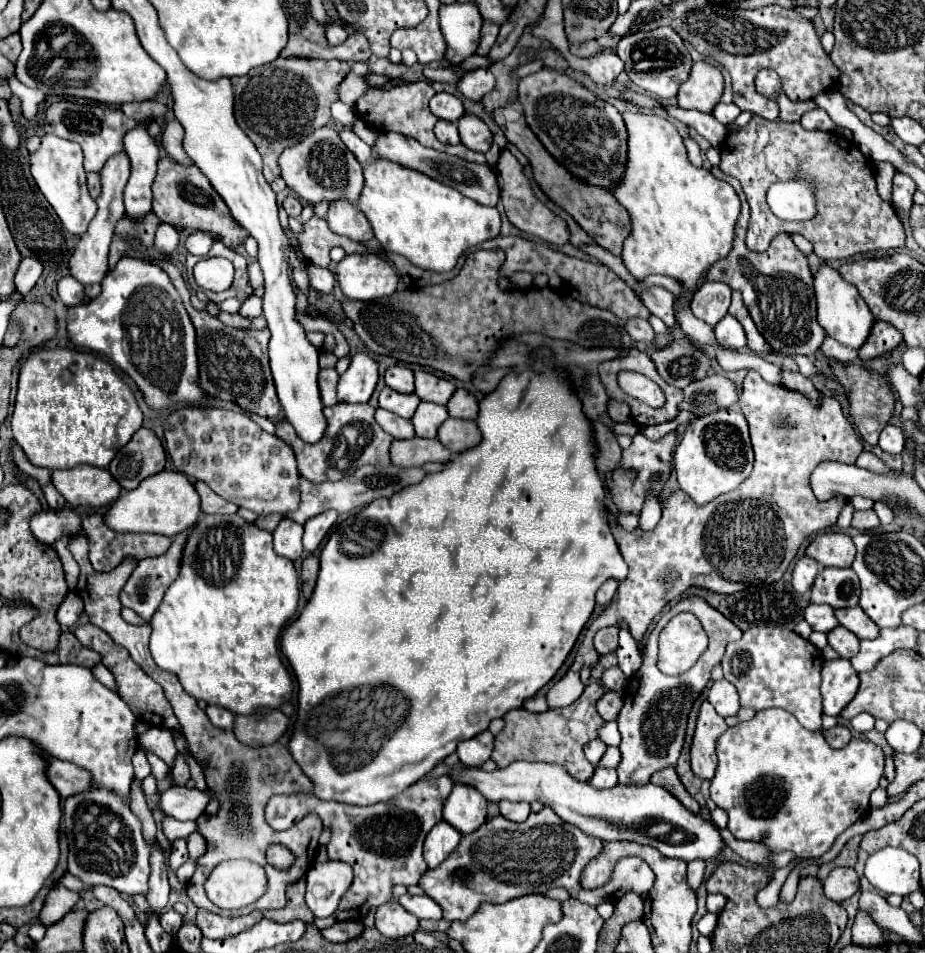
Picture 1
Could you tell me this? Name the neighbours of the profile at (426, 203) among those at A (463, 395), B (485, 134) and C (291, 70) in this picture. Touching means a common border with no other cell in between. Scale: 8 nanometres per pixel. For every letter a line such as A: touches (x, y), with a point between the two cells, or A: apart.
A: apart
B: apart
C: apart

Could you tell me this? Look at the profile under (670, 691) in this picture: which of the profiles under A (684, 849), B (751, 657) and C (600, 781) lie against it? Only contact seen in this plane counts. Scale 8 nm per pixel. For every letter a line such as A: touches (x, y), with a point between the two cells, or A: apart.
A: touches (634, 783)
B: touches (727, 645)
C: touches (617, 775)

